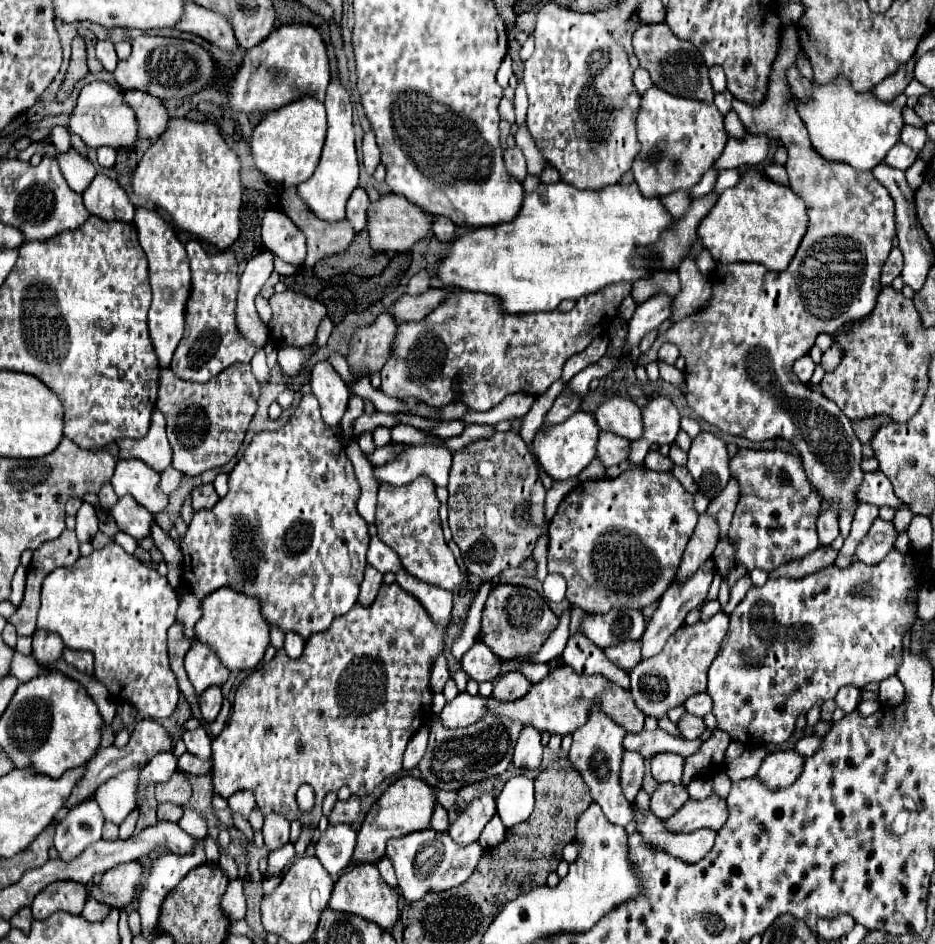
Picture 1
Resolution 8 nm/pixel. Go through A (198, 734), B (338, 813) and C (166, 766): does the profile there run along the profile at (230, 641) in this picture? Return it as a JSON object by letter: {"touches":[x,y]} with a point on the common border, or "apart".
{"A":"apart","B":"apart","C":"apart"}

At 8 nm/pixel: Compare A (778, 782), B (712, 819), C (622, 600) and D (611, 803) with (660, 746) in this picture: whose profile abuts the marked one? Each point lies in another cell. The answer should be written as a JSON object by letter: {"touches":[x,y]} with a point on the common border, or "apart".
{"A":"apart","B":"apart","C":"apart","D":{"touches":[622,740]}}

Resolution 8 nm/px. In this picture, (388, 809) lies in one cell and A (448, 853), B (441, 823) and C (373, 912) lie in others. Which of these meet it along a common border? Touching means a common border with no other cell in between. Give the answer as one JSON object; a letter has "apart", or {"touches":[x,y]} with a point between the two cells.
{"A":{"touches":[402,835]},"B":{"touches":[431,814]},"C":{"touches":[363,862]}}

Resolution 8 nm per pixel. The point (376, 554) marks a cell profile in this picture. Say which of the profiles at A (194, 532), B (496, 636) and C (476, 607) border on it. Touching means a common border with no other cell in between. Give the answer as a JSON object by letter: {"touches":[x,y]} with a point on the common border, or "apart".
{"A":{"touches":[366,550]},"B":"apart","C":"apart"}

